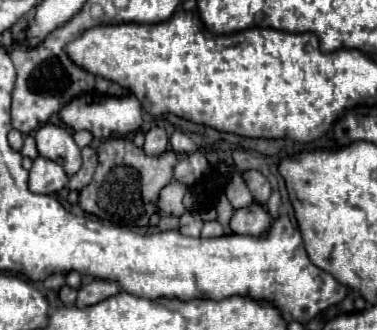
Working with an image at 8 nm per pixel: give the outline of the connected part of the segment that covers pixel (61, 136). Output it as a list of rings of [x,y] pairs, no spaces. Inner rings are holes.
[[[48,123],[48,125],[42,125],[34,137],[42,157],[60,163],[68,175],[74,175],[80,169],[82,165],[80,149],[74,143],[72,131],[68,131],[66,127]]]

